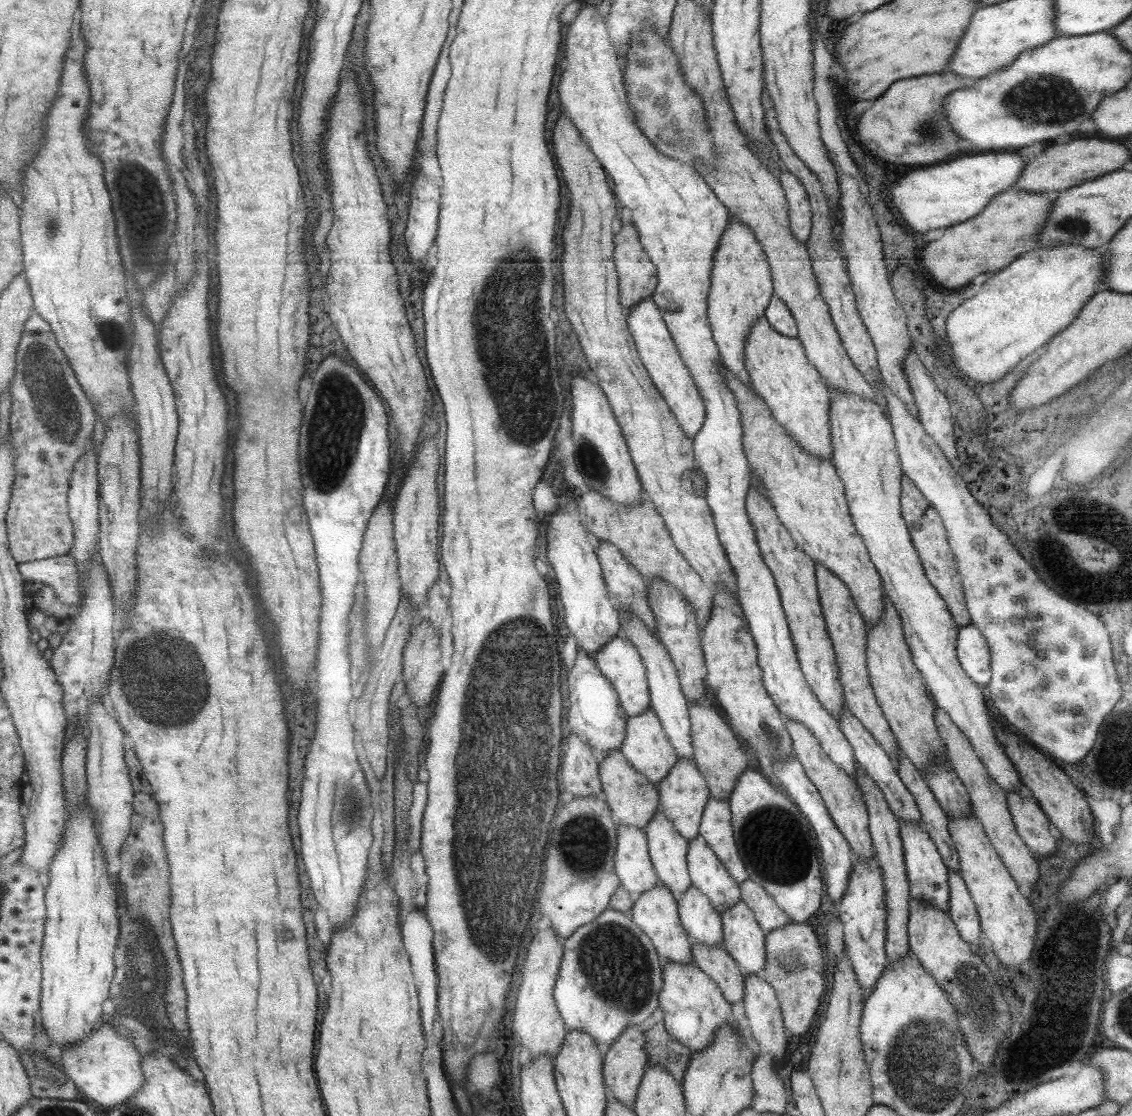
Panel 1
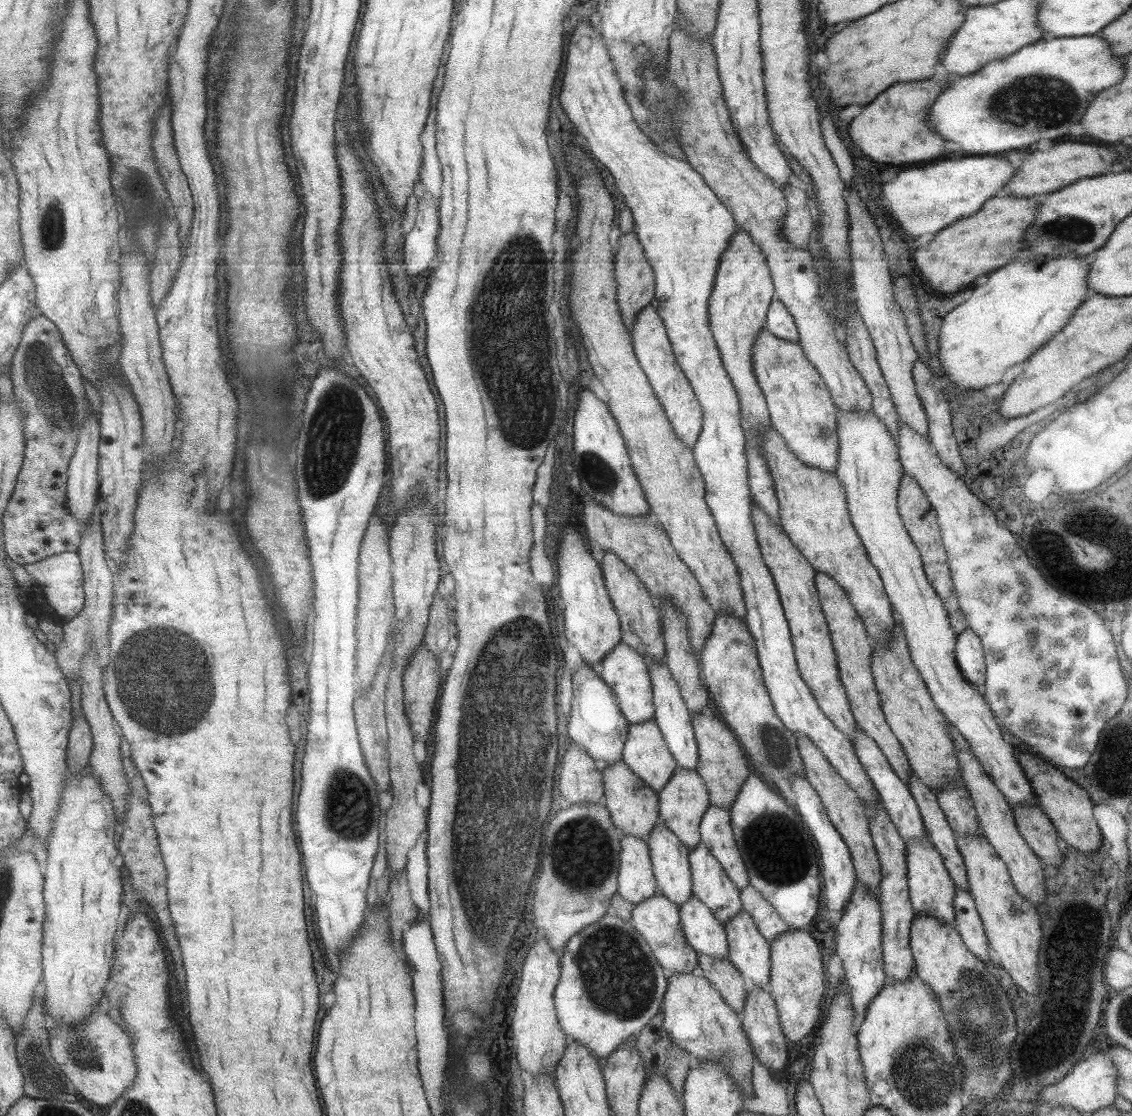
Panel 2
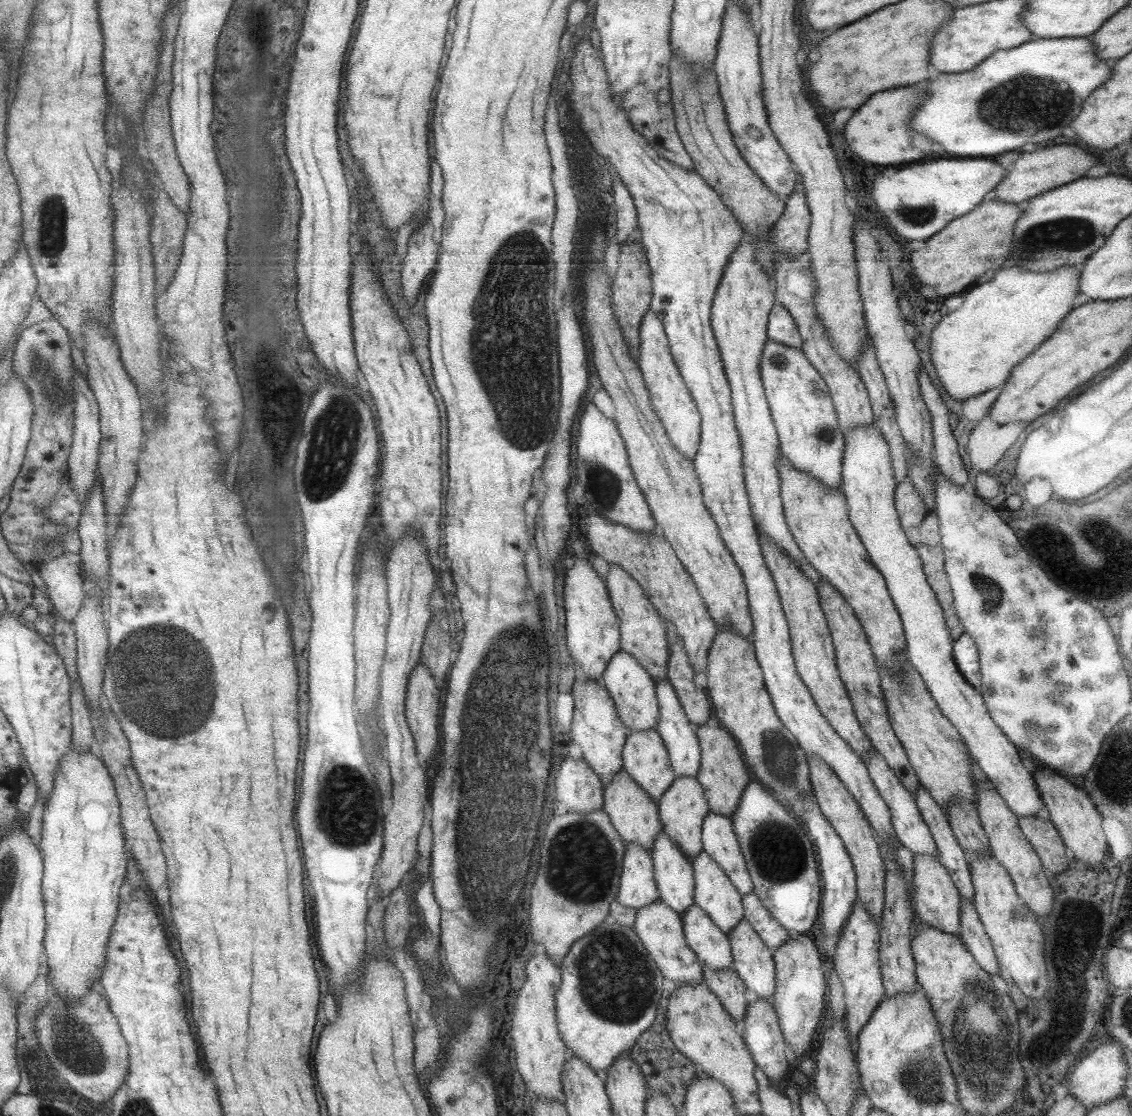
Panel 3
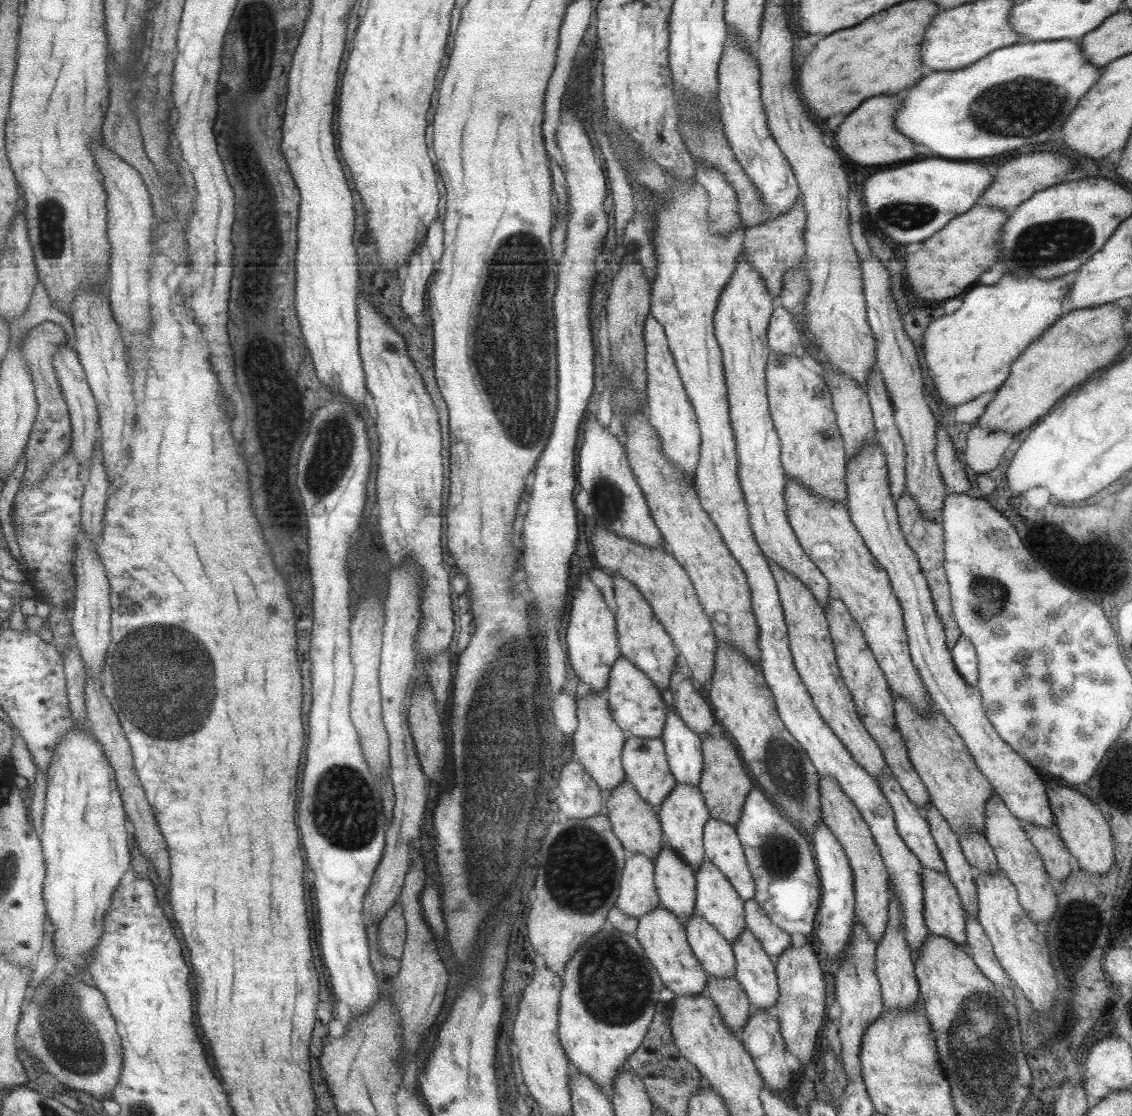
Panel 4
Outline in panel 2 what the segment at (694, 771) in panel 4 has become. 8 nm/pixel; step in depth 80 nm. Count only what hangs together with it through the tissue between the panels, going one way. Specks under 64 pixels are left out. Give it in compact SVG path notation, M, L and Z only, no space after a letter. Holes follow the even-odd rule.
M664 658L658 661L651 660L647 667L652 690L653 717L656 725L659 727L671 756L675 759L676 765L679 768L694 769L698 759L697 743L690 721L691 714L681 698L678 684L673 680Z

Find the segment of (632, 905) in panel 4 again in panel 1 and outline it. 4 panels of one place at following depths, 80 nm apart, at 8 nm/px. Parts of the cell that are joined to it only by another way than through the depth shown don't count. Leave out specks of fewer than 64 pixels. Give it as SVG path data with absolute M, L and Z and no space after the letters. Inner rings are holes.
M616 825L617 848L613 855L619 884L636 898L659 883L647 850L644 829Z

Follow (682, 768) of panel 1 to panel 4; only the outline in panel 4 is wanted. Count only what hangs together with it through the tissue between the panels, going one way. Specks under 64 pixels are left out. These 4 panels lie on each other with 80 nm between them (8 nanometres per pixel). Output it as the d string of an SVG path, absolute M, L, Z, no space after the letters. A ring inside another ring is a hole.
M676 782L675 788L665 796L665 800L661 802L661 806L656 811L664 834L663 838L669 844L669 848L679 855L691 868L697 868L698 864L701 864L701 861L704 859L702 830L705 821L710 818L698 786Z

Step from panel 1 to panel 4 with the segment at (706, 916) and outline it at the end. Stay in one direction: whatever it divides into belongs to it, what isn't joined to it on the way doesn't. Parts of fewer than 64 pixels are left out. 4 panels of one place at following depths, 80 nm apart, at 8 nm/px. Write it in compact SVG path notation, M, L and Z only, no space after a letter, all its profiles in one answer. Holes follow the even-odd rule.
M694 912L684 923L684 931L692 953L707 975L717 978L734 976L735 961L731 943L716 928Z

